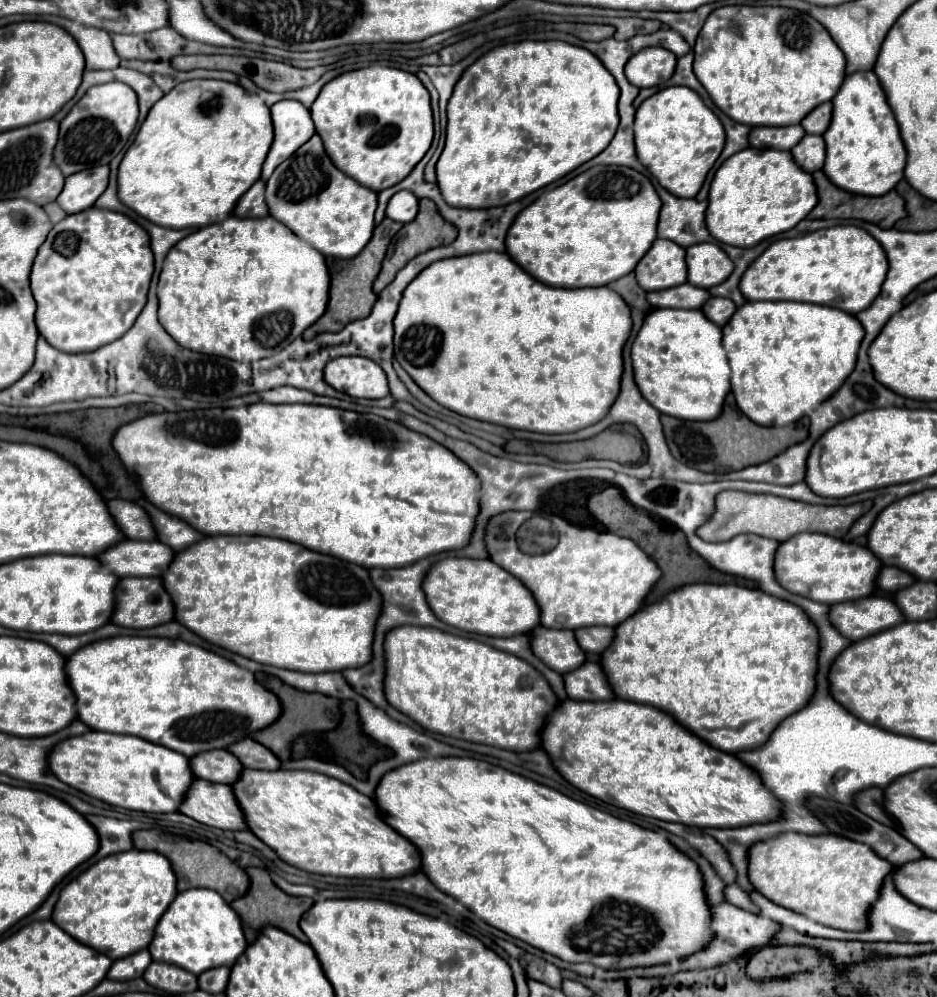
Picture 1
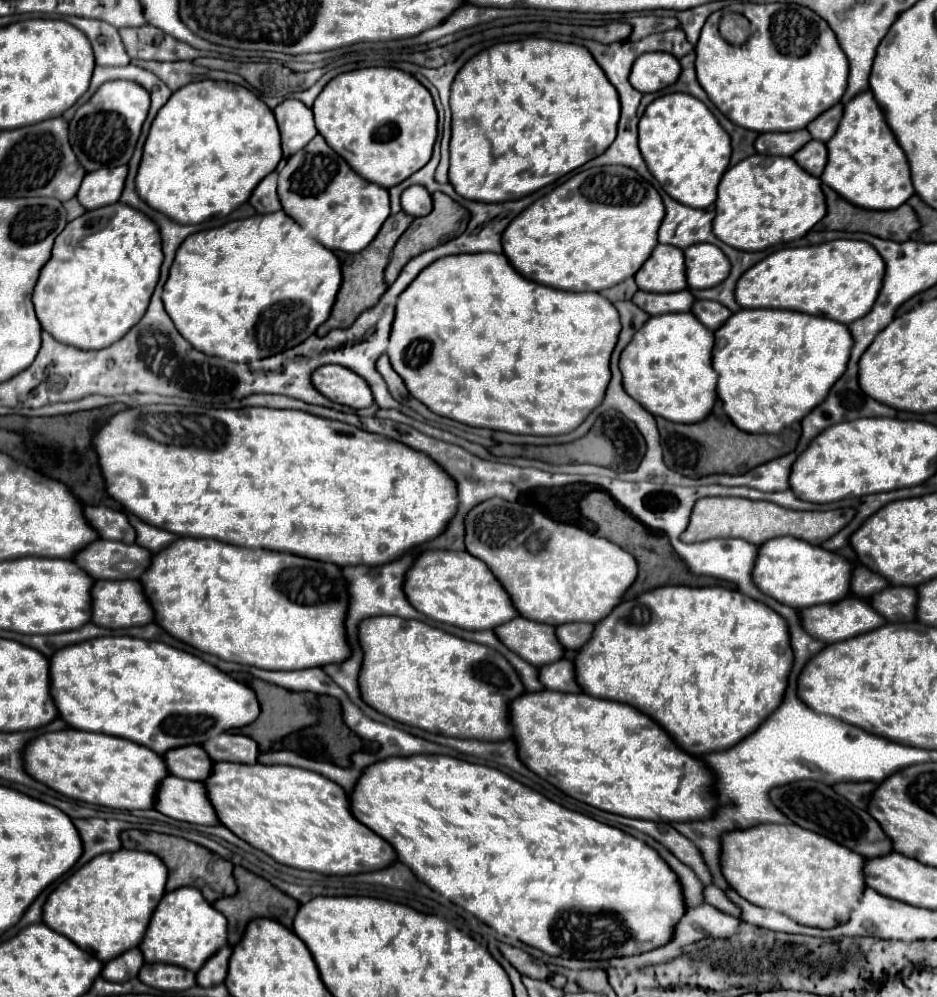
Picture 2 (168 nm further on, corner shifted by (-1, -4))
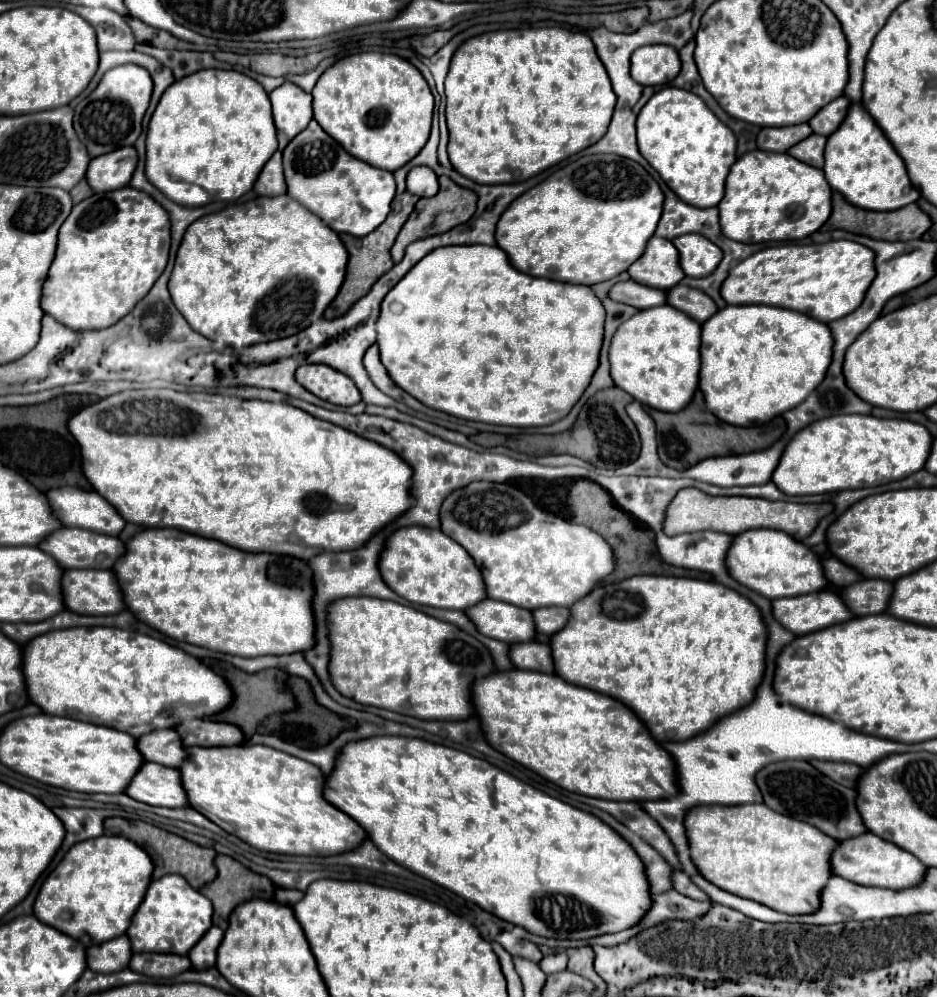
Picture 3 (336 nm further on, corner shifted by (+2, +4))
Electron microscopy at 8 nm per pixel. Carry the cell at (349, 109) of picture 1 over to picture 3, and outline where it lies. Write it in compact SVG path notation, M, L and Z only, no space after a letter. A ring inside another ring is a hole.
M357 53L337 61L319 77L313 89L313 113L323 131L343 145L347 153L393 173L425 147L431 131L433 95L423 75L407 59L385 53Z

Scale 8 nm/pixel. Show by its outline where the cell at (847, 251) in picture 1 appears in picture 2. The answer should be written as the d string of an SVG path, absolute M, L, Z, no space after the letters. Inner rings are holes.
M838 239L810 247L786 247L750 267L736 283L736 303L744 309L790 309L850 325L874 305L884 277L884 261L866 241Z

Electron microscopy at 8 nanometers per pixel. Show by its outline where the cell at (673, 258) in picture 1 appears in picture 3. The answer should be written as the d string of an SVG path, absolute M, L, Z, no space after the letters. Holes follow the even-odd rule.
M663 237L649 239L645 253L629 267L629 275L633 281L661 289L671 289L685 277L675 245Z

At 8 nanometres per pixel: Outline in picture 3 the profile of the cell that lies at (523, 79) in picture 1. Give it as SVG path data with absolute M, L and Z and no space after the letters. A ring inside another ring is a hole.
M561 27L493 31L493 33L483 33L479 37L467 39L453 55L449 75L445 81L445 95L447 95L447 125L449 125L449 161L457 173L481 185L503 185L503 183L525 181L533 175L539 175L541 171L549 167L555 167L563 159L591 147L607 133L613 107L615 107L615 93L611 89L611 81L603 63L599 63L599 57L595 55L595 45L589 41L585 33L571 33Z

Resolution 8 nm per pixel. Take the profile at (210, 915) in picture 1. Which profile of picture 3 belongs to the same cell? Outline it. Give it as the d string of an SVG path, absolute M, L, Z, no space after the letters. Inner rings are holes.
M165 875L153 881L139 905L127 937L131 939L133 953L155 951L155 953L177 953L187 955L189 949L211 929L213 905L207 897L195 891L181 875Z

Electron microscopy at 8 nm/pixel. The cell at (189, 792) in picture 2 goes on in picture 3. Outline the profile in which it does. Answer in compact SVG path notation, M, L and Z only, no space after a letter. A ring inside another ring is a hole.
M143 763L143 771L135 775L135 783L131 783L127 795L147 805L189 807L181 773L171 767L159 767L159 763Z

